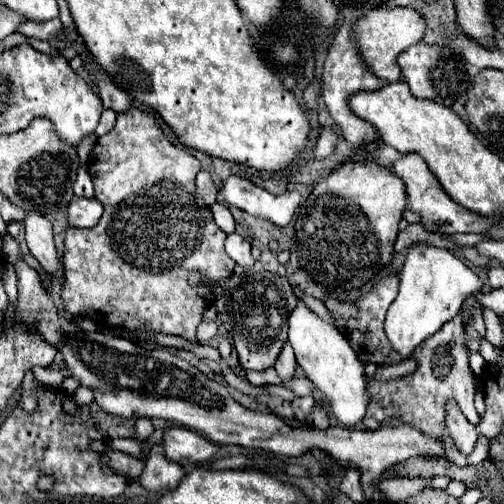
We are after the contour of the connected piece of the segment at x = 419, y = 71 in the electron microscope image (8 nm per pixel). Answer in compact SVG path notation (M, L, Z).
M416 43L398 55L398 65L400 65L402 77L410 85L410 91L414 97L430 99L430 101L436 101L446 107L450 107L454 101L458 101L460 97L466 95L466 87L472 79L470 67L464 61L464 57L444 45Z

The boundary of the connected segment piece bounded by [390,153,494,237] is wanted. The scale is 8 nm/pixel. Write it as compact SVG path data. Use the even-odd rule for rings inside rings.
M418 153L402 155L398 161L394 161L390 165L390 171L404 181L408 209L420 215L420 223L426 227L426 231L448 237L448 235L454 235L454 233L482 233L494 223L494 219L486 219L482 215L476 215L474 211L468 211L468 209L460 207L458 203L454 203L446 195L446 191L442 189L438 179L430 173L426 161Z

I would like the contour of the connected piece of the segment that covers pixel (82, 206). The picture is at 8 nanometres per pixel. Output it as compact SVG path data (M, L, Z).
M74 197L66 205L66 219L70 227L94 227L102 215L102 205L100 201L86 199L86 197Z

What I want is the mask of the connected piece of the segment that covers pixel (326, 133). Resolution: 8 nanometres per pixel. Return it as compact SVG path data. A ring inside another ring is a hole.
M324 129L316 147L314 147L314 157L316 159L326 159L334 153L334 147L336 147L336 133L330 131L330 129Z

